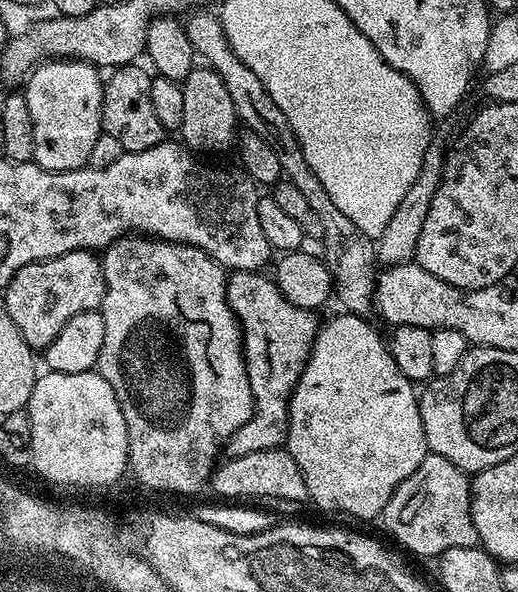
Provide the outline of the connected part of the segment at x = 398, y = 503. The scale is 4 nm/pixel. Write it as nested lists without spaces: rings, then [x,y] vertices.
[[[431,452],[424,455],[422,464],[390,496],[382,515],[382,523],[396,537],[400,546],[405,546],[412,554],[421,554],[424,558],[435,559],[445,554],[450,548],[466,548],[477,545],[480,541],[478,532],[472,523],[472,483],[469,475],[459,470],[446,456],[438,456]]]

